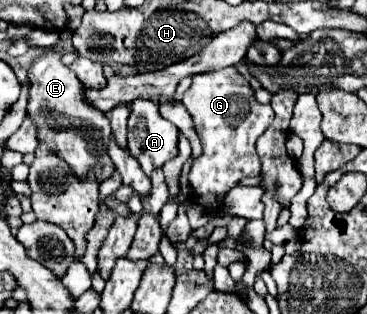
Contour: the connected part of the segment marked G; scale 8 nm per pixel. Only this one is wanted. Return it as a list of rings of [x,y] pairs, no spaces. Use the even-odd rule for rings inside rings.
[[[227,66],[209,74],[195,74],[181,102],[193,116],[203,146],[203,154],[193,162],[189,172],[189,184],[193,188],[191,200],[207,210],[217,210],[223,204],[225,194],[241,178],[259,174],[261,162],[255,152],[255,140],[273,122],[273,108],[255,98],[251,84],[237,66]]]

